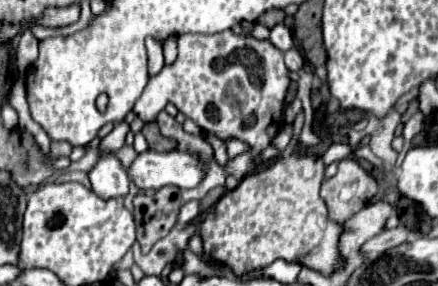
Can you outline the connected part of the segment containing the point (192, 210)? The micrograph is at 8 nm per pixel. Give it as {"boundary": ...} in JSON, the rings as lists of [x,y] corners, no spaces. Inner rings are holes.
{"boundary":[[[188,201],[182,205],[178,221],[180,223],[192,223],[198,215],[200,215],[200,201]]]}

